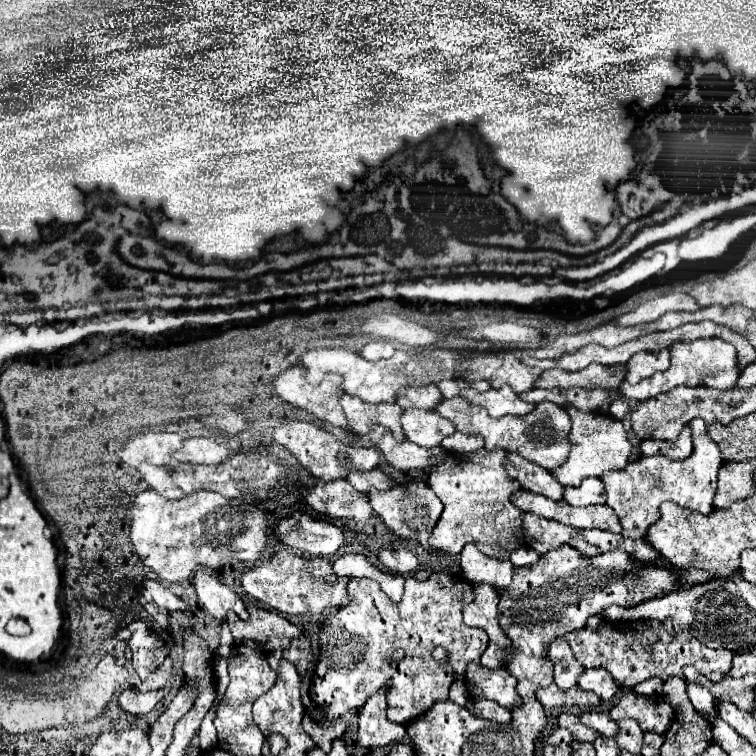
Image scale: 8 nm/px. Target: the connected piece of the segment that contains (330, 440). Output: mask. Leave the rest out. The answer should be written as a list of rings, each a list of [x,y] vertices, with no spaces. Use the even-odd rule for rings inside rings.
[[[288,420],[280,426],[274,428],[274,442],[286,446],[298,462],[318,480],[338,480],[338,478],[348,478],[352,472],[366,472],[378,466],[380,462],[380,452],[376,448],[366,448],[366,446],[356,446],[356,444],[346,444],[340,438],[336,438],[332,432],[312,424],[312,422],[300,422],[300,420]]]

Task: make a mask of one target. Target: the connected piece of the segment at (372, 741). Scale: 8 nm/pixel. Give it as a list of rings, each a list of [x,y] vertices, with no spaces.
[[[388,688],[378,690],[358,712],[358,742],[360,746],[388,746],[390,742],[400,742],[406,736],[406,728],[394,724],[386,716],[386,694]]]

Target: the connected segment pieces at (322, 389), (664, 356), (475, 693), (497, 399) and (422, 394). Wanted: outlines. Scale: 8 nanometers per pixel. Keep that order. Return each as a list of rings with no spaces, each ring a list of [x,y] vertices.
[[[294,366],[294,368],[288,368],[286,372],[282,372],[274,380],[274,386],[276,386],[276,392],[286,402],[290,402],[298,408],[304,408],[306,412],[314,414],[316,418],[320,418],[332,426],[350,430],[346,416],[342,412],[342,406],[340,406],[340,398],[344,396],[340,378],[342,376],[330,372],[320,384],[310,384],[306,380],[306,370],[300,366]]]
[[[640,352],[628,360],[628,372],[626,382],[638,384],[640,380],[646,380],[648,376],[654,376],[658,370],[666,370],[670,364],[670,352]]]
[[[468,664],[464,684],[468,694],[476,700],[488,698],[508,710],[522,706],[522,700],[516,692],[516,678],[506,668],[488,670],[480,664]]]
[[[502,386],[498,390],[488,390],[488,392],[476,392],[472,388],[460,392],[462,398],[470,400],[472,404],[480,404],[488,410],[492,418],[500,418],[504,414],[514,414],[514,416],[524,416],[532,412],[536,406],[530,402],[524,402],[512,388]]]
[[[436,384],[424,386],[424,388],[404,388],[398,394],[398,406],[408,410],[408,408],[426,408],[426,410],[434,410],[440,406],[440,402],[444,400],[440,388]]]

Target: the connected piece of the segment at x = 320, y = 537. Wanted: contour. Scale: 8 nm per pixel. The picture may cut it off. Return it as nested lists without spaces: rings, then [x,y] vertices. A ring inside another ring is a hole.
[[[296,512],[296,514],[290,516],[290,518],[278,520],[276,526],[274,526],[274,534],[276,534],[276,536],[280,538],[280,542],[284,542],[288,548],[292,548],[294,552],[300,552],[300,554],[310,554],[312,558],[316,558],[316,556],[326,558],[326,556],[336,554],[336,552],[344,546],[344,530],[342,530],[340,526],[338,526],[338,528],[332,528],[332,526],[328,526],[330,520],[324,520],[324,518],[322,518],[322,522],[304,522],[302,518],[306,520],[306,518],[310,518],[310,516]]]

